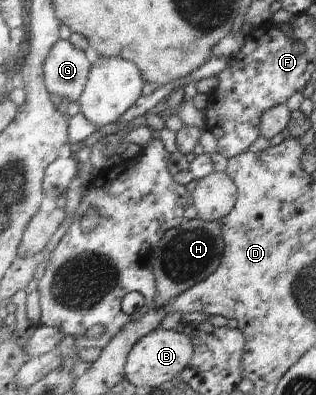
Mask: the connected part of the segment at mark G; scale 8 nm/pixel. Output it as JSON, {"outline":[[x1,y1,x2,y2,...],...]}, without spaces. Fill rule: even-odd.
{"outline":[[60,38,44,62,45,84,51,93,78,102,85,93,92,65,82,49]]}

